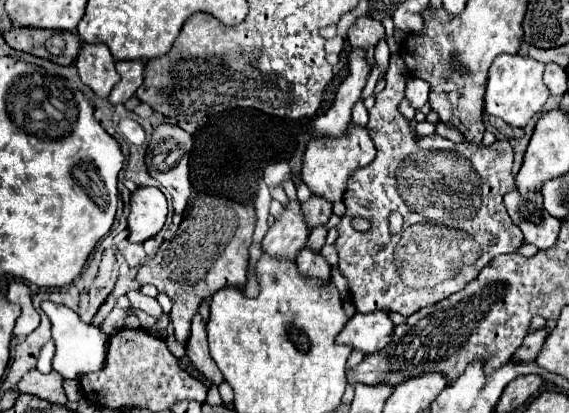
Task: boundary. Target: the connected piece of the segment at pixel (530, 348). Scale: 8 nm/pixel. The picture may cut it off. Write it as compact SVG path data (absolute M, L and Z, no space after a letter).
M539 328L539 330L527 334L523 346L515 352L515 358L519 358L519 360L535 360L539 356L539 352L541 352L541 346L543 346L545 338L547 338L545 328Z

